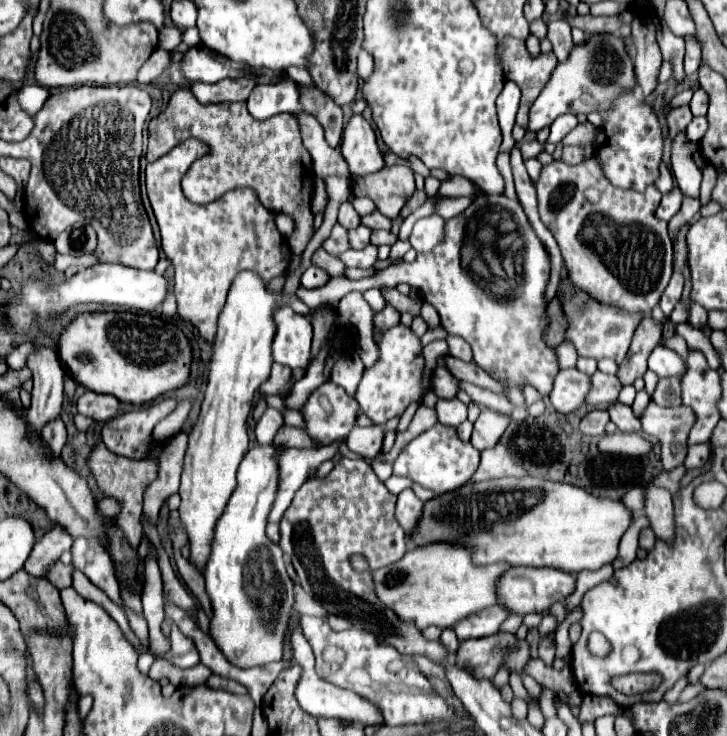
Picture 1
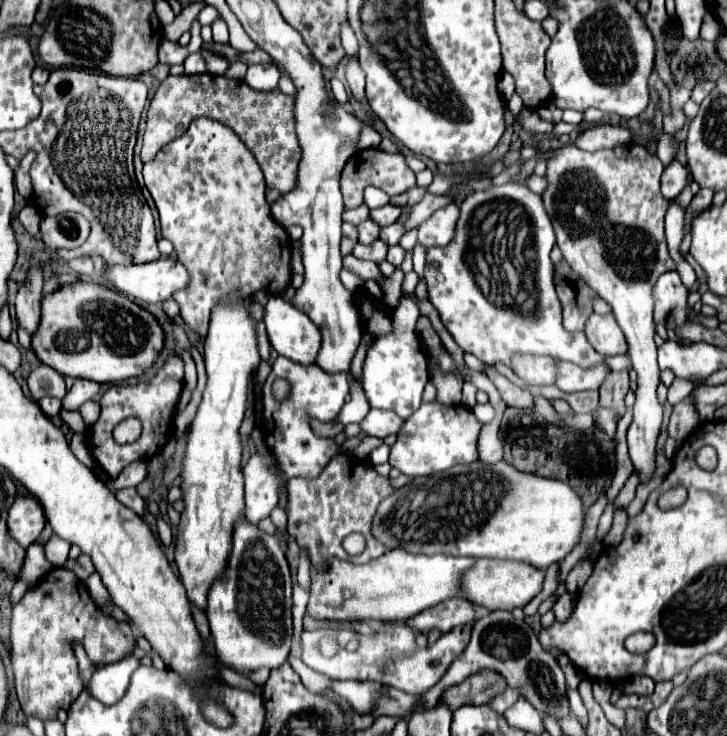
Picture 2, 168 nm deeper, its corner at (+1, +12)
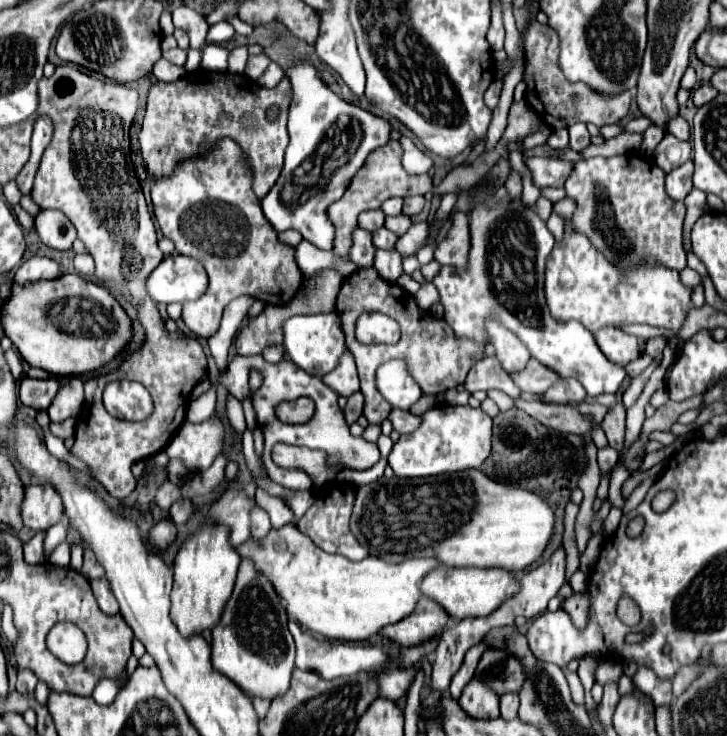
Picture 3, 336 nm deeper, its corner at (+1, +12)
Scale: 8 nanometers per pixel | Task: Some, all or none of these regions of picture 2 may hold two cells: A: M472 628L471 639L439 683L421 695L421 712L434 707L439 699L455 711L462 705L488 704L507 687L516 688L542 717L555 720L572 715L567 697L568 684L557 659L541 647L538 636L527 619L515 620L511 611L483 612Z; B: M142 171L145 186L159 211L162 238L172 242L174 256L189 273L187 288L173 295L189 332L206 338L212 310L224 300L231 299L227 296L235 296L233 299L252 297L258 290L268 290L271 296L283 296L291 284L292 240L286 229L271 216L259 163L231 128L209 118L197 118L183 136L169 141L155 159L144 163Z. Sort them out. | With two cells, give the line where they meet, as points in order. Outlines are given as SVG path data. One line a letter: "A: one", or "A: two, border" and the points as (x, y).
A: two, border (508, 686), (500, 674), (486, 668), (447, 687), (439, 695), (440, 698)
B: one

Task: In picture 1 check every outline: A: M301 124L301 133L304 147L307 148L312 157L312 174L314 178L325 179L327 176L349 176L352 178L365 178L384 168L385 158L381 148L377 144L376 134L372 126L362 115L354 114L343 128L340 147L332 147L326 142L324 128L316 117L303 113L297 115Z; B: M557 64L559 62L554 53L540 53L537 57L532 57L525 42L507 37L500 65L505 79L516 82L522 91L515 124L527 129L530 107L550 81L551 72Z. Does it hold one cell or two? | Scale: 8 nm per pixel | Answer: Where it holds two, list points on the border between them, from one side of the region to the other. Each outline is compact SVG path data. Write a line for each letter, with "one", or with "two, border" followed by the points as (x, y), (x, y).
A: two, border (339, 147), (338, 149), (349, 174)
B: one

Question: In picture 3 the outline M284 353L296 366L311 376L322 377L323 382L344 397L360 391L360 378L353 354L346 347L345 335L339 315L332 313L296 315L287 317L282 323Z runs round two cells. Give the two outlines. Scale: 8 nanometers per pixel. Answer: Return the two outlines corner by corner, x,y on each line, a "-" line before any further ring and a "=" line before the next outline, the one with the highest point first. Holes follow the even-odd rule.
332,313
296,315
287,317
282,323
284,353
296,366
311,376
322,377
332,372
337,366
340,356
346,348
345,335
339,315
=
349,347
344,348
338,366
332,372
322,376
322,379
325,384
344,397
350,397
360,391
360,378
358,378
356,362

